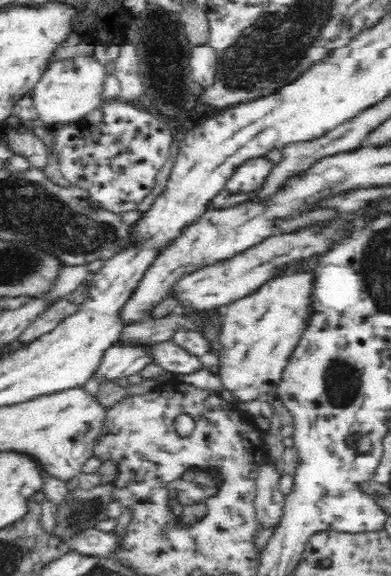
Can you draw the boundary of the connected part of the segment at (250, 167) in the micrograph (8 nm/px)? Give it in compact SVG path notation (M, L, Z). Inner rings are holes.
M265 156L248 158L235 168L225 182L225 188L234 194L254 193L264 184L273 166Z

